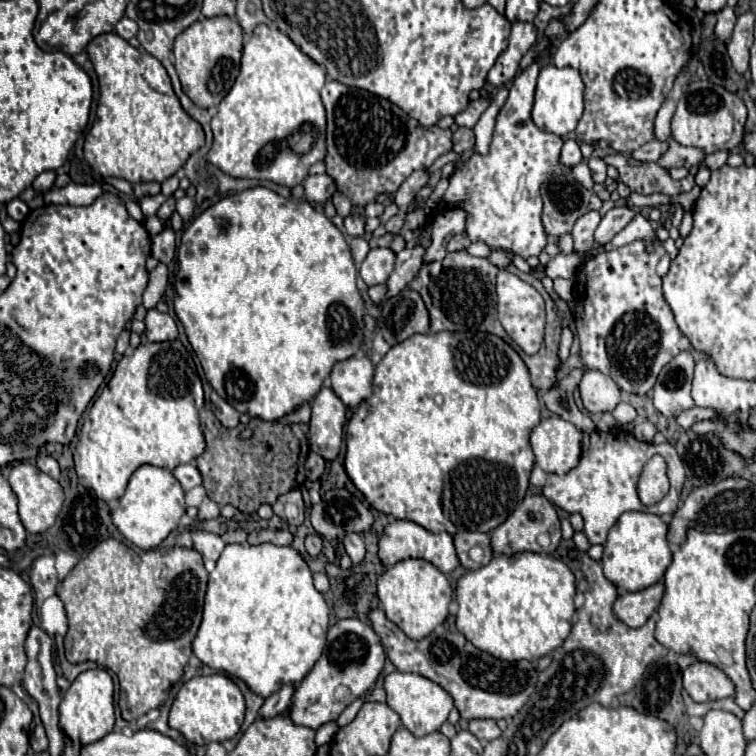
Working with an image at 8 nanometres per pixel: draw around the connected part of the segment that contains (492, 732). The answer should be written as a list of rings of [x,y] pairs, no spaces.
[[[471,719],[469,731],[475,733],[475,737],[479,737],[481,741],[491,741],[491,739],[501,737],[501,729],[497,727],[493,719]]]

